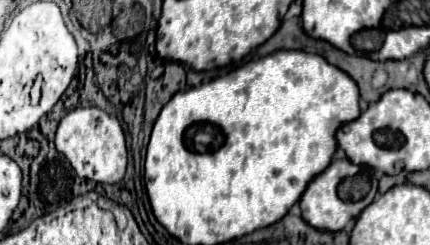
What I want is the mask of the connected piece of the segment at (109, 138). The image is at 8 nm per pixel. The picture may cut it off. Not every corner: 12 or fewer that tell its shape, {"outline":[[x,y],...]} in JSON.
{"outline":[[96,106],[58,124],[56,150],[80,178],[116,184],[128,150],[122,126]]}

